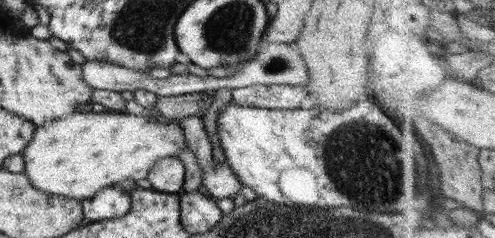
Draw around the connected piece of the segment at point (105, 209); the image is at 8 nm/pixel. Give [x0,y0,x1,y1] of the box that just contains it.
[81,189,132,222]

